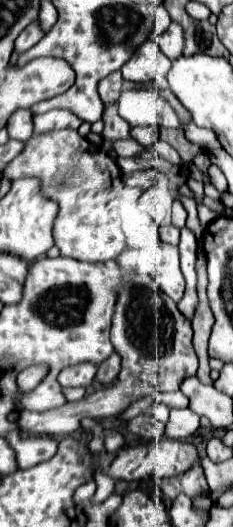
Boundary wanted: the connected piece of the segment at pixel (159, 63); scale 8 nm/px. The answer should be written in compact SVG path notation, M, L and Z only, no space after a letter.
M156 41L144 43L140 51L122 67L122 75L126 81L134 83L144 83L144 85L154 85L160 93L168 89L166 75L170 71L172 63L170 59L156 47Z

